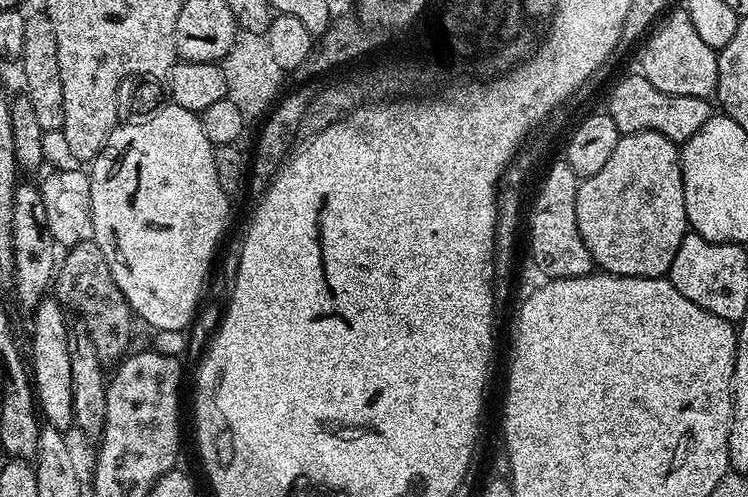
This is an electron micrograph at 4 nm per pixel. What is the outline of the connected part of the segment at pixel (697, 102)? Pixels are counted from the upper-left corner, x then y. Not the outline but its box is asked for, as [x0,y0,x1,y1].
[606,74,714,146]

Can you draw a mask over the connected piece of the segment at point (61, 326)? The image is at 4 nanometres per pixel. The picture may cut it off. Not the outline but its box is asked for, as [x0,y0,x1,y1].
[30,298,74,430]

